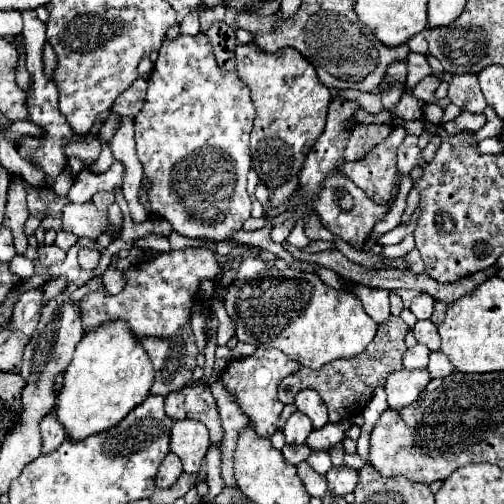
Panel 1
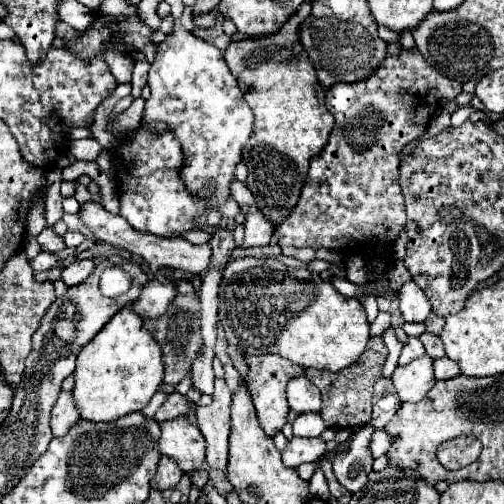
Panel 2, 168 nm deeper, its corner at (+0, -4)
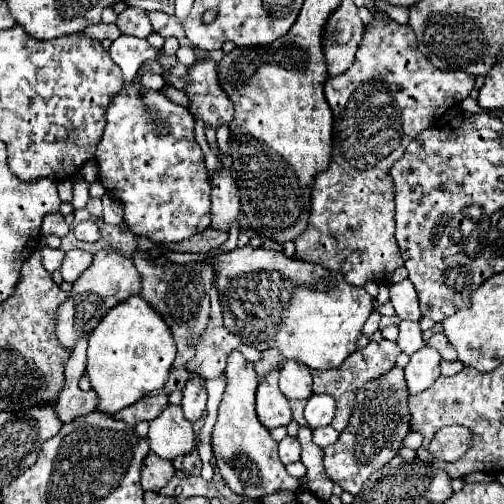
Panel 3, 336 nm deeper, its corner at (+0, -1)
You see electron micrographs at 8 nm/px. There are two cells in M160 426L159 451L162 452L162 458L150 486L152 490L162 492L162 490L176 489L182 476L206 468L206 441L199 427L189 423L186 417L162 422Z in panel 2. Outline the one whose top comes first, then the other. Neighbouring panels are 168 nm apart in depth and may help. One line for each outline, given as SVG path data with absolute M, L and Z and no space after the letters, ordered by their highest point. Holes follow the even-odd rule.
M186 417L160 423L161 439L159 440L159 451L177 462L184 475L190 475L195 471L206 468L206 441L199 427L188 422Z
M162 455L159 462L157 473L151 480L150 486L152 490L162 492L162 490L176 489L180 484L180 480L184 476L175 460Z

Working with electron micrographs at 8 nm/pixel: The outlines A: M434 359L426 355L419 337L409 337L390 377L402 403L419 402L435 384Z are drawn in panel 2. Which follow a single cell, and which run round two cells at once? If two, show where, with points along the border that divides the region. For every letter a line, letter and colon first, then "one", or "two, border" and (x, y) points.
A: two, border (425, 355), (423, 354), (404, 365), (398, 365)

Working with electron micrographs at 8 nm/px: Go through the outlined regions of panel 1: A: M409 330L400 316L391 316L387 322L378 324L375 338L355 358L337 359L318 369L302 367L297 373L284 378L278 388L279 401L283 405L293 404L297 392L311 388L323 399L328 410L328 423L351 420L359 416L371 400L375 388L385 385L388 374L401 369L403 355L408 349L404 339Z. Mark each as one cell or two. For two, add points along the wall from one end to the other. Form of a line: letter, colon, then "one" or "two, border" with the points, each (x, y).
A: one

